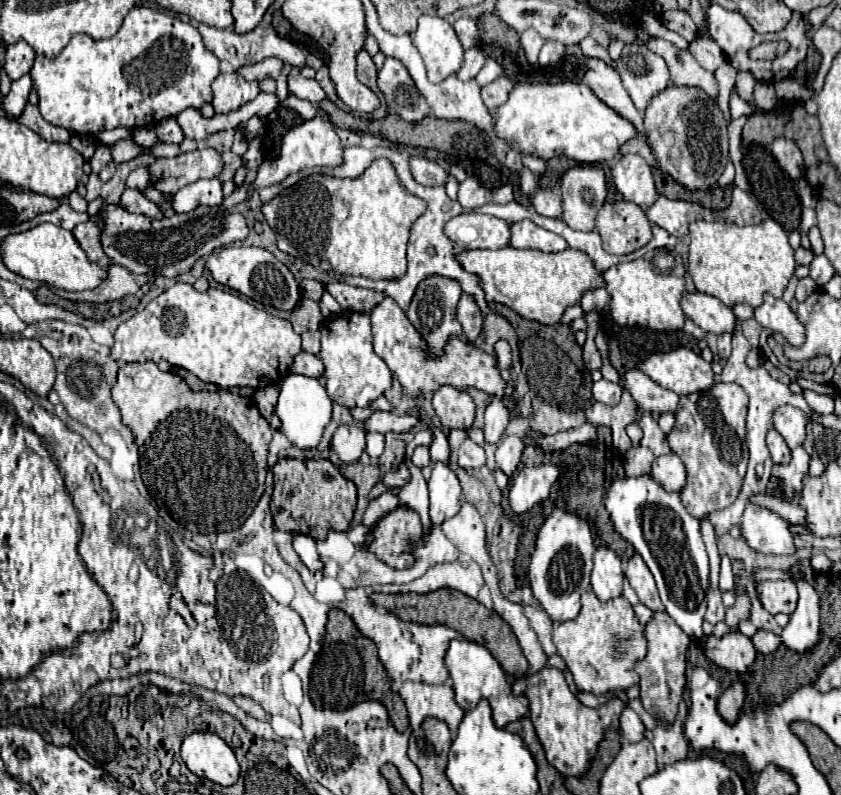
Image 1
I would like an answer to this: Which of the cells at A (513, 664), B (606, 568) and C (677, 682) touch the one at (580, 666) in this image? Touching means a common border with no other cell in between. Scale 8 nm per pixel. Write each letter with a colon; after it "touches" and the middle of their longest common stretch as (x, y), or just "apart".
A: apart
B: touches (601, 599)
C: touches (644, 656)

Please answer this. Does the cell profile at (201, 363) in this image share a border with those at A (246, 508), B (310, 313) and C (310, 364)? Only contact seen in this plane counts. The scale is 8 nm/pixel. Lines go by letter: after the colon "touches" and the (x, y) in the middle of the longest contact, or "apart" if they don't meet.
A: touches (139, 361)
B: touches (293, 329)
C: touches (292, 360)

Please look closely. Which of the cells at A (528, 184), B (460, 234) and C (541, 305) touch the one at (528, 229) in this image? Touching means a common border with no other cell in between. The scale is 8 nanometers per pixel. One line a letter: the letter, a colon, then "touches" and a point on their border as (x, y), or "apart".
A: apart
B: touches (511, 234)
C: touches (537, 249)

